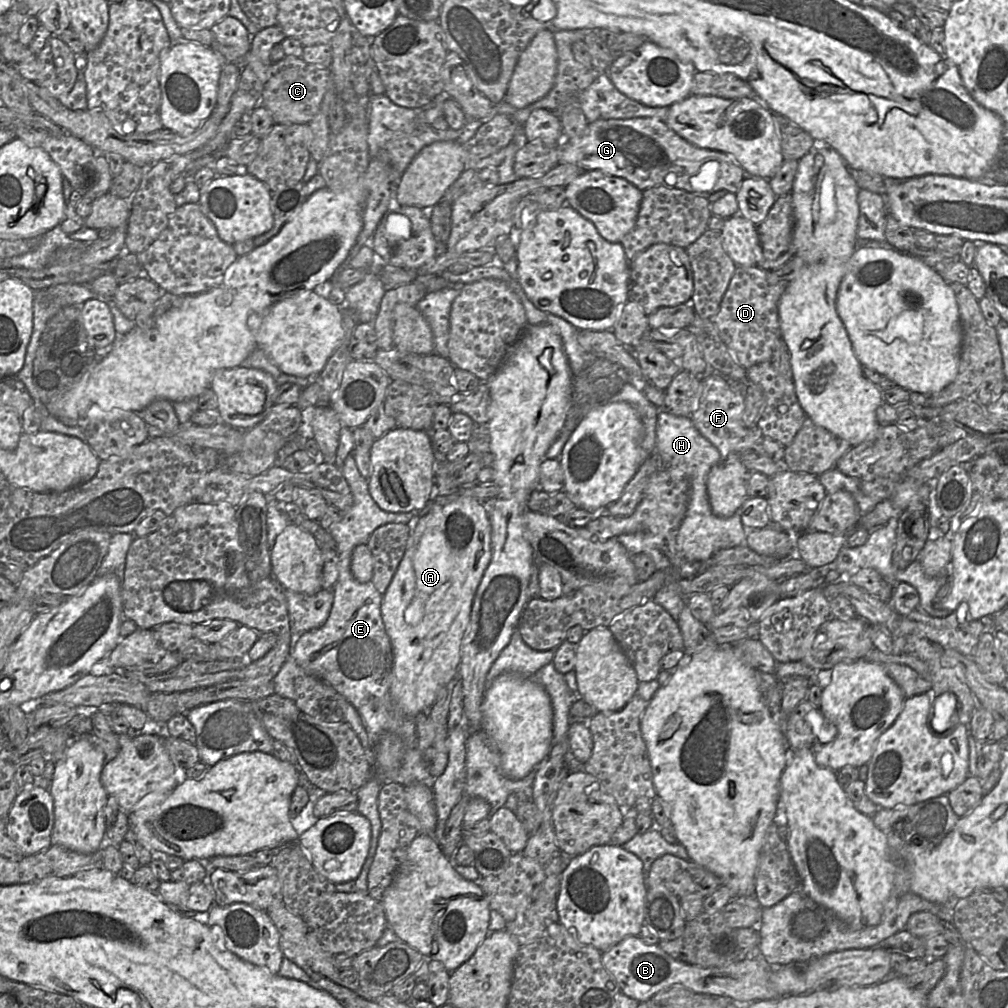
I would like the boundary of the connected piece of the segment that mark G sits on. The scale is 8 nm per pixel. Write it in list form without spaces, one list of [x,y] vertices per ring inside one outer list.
[[[648,117],[599,119],[589,123],[581,137],[562,141],[556,147],[558,148],[559,164],[573,164],[586,171],[601,171],[625,179],[641,191],[663,186],[682,189],[706,198],[719,190],[736,194],[741,183],[748,176],[729,155],[694,146],[671,130],[665,122]]]

